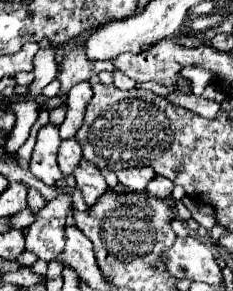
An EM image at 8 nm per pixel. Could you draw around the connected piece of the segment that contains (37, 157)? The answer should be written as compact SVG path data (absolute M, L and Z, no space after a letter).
M54 124L42 126L38 132L38 140L36 140L32 158L30 158L30 172L48 186L52 186L56 180L64 178L64 174L58 168L58 160L56 160L58 148L62 144L58 130L60 128Z

